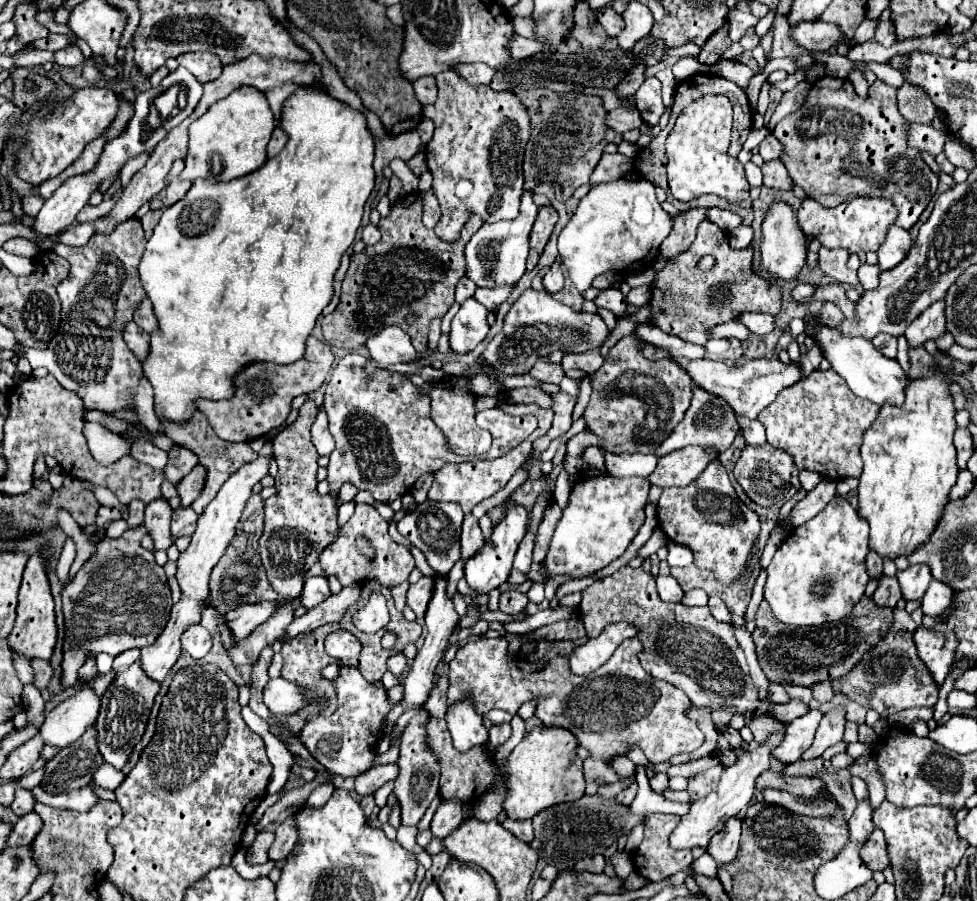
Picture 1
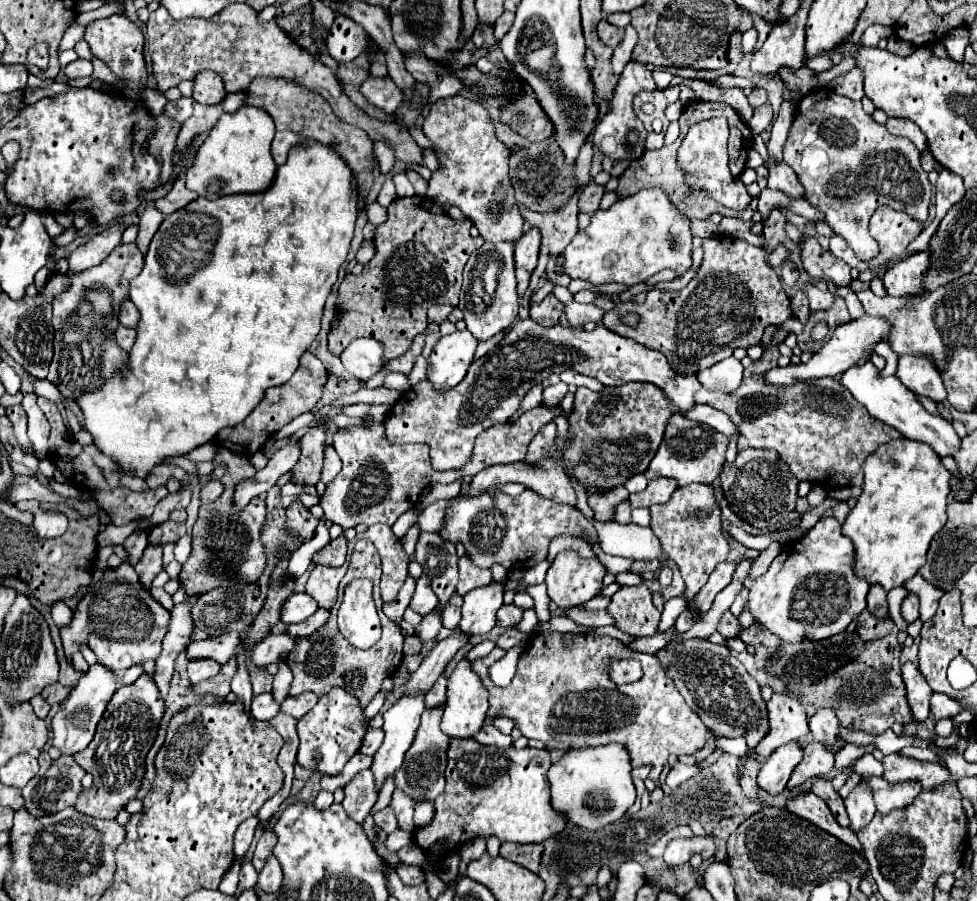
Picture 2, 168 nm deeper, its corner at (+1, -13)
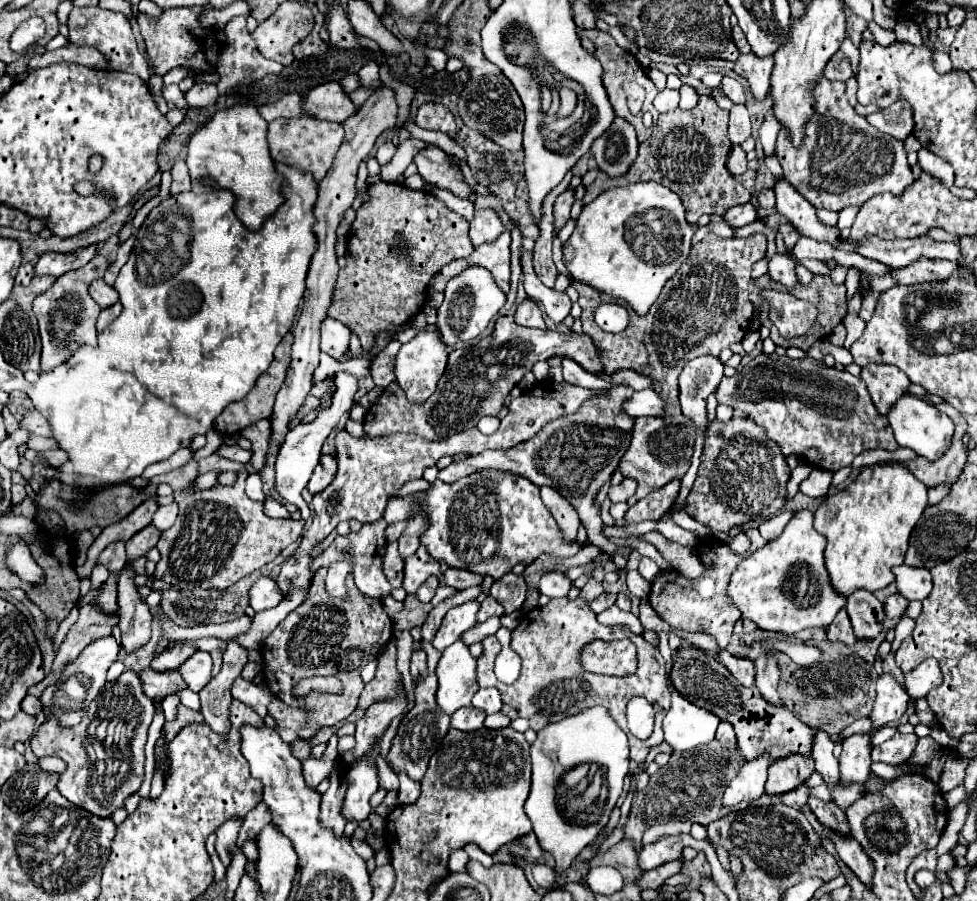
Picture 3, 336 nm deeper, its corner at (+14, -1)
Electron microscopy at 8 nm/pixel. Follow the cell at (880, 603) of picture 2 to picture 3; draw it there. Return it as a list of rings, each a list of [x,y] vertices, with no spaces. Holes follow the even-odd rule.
[[[858,589],[848,597],[846,611],[850,615],[854,633],[858,639],[874,639],[882,631],[884,605],[878,597],[866,589]]]

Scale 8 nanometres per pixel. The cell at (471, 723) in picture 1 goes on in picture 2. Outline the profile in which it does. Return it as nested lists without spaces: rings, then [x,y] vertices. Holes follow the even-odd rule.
[[[467,659],[459,661],[447,683],[447,701],[445,701],[443,721],[441,721],[443,733],[447,733],[449,737],[473,737],[485,721],[485,715],[489,709],[487,699],[489,699],[489,693],[483,681],[479,679],[479,675],[471,669],[471,663]]]

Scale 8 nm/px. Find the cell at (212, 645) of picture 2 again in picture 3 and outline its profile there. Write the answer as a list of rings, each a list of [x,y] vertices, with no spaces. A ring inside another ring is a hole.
[[[176,645],[172,649],[166,649],[162,655],[152,659],[152,669],[156,671],[168,671],[168,669],[178,669],[192,653],[196,653],[194,645]]]

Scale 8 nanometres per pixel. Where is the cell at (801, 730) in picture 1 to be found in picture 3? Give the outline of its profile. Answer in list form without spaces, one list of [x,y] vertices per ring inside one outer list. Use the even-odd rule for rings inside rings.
[[[756,757],[754,761],[746,761],[740,773],[726,787],[722,805],[738,805],[740,801],[758,799],[764,793],[768,767],[770,757]]]

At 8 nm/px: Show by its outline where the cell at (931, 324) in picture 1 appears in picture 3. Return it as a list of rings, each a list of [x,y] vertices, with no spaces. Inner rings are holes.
[[[866,365],[862,367],[860,377],[866,381],[872,401],[882,415],[886,415],[888,407],[908,393],[908,387],[912,385],[906,373],[898,371],[894,365]]]

